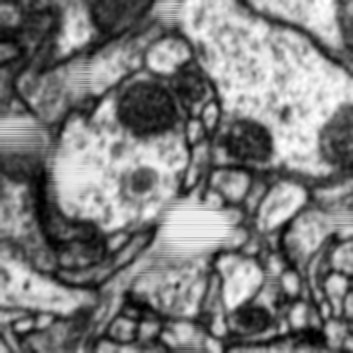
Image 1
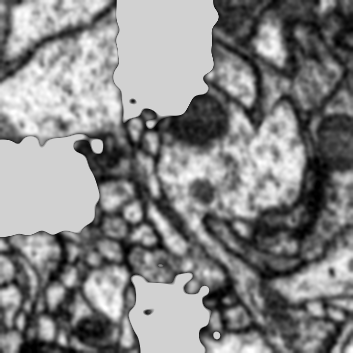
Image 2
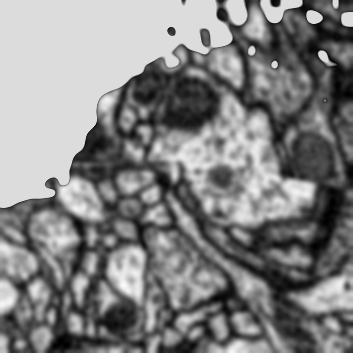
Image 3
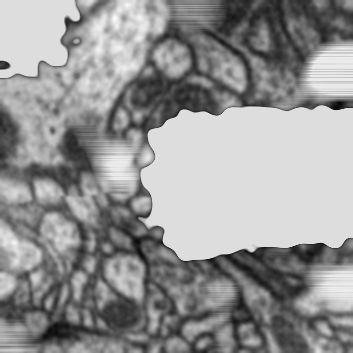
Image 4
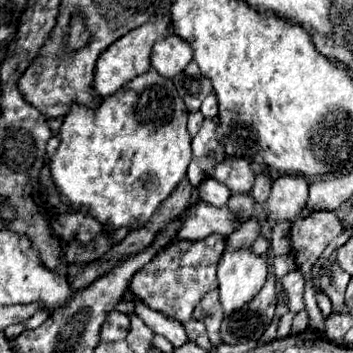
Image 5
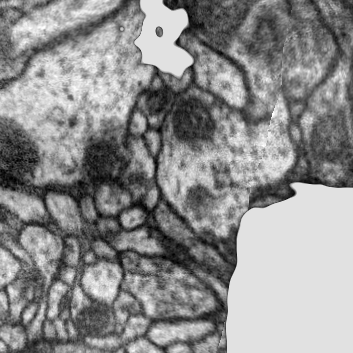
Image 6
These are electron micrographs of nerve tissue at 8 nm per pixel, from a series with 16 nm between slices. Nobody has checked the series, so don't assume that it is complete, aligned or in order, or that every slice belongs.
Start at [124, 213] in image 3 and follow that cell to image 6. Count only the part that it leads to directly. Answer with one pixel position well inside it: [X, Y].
[105, 225]

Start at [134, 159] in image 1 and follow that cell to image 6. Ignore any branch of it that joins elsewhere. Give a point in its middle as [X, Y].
[223, 172]

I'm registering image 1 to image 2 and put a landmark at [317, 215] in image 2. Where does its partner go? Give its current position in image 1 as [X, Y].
[42, 227]

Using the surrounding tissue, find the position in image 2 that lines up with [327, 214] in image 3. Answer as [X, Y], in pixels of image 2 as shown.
[312, 197]

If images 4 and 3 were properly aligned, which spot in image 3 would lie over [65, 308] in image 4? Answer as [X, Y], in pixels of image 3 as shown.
[68, 319]

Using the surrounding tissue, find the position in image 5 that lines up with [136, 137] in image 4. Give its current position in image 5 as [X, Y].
[193, 123]

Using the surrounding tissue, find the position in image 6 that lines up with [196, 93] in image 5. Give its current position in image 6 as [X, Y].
[153, 109]

